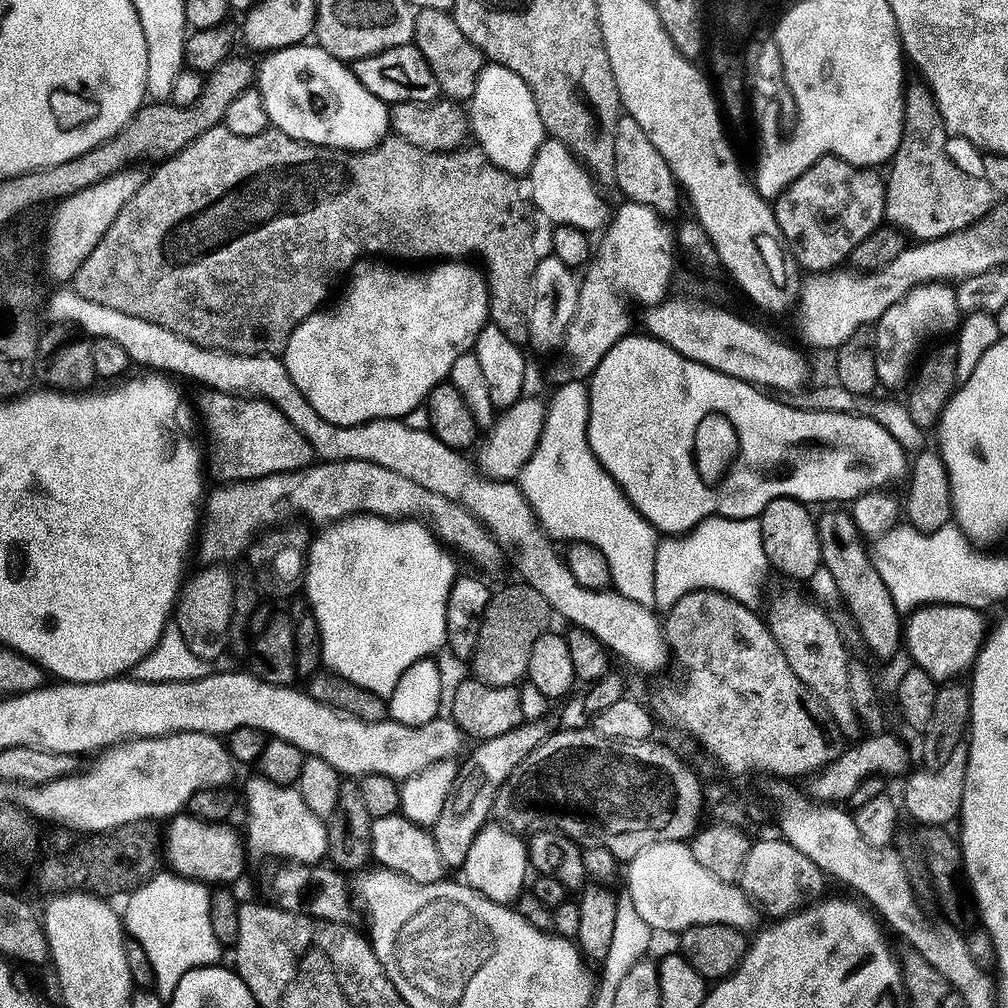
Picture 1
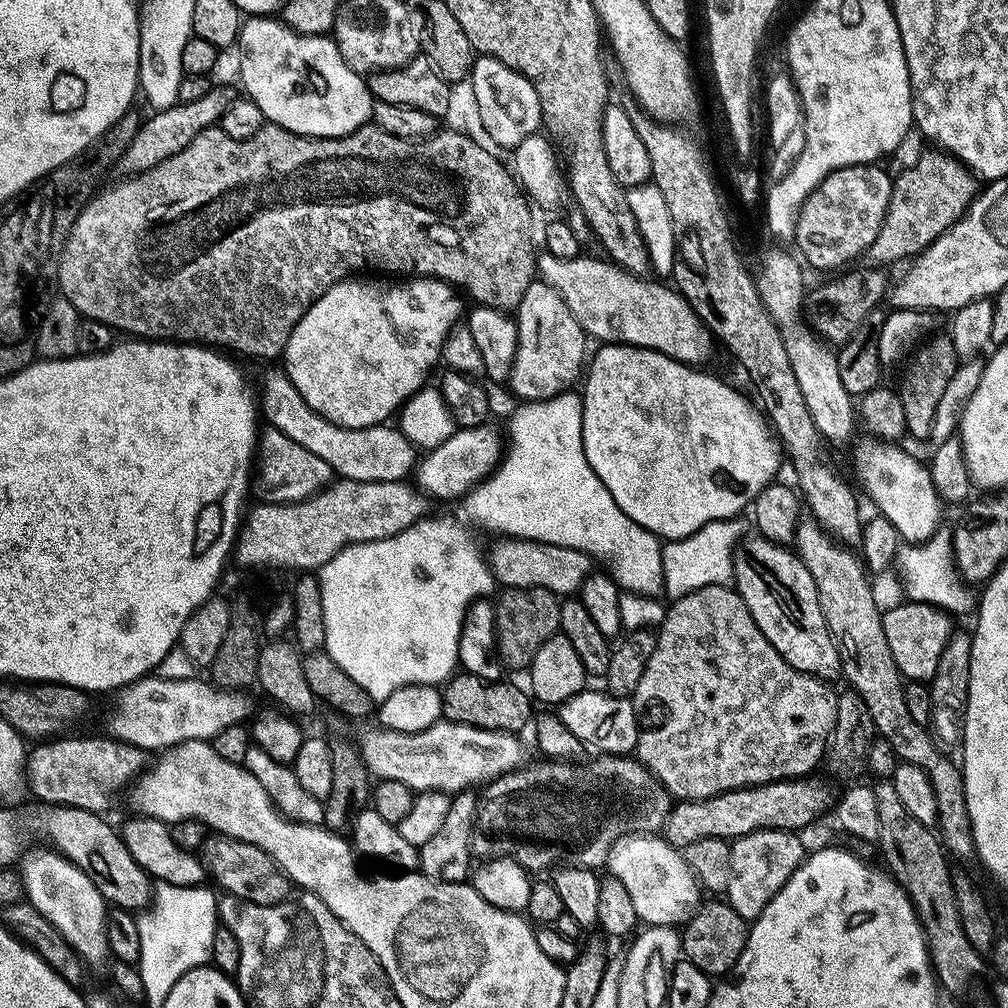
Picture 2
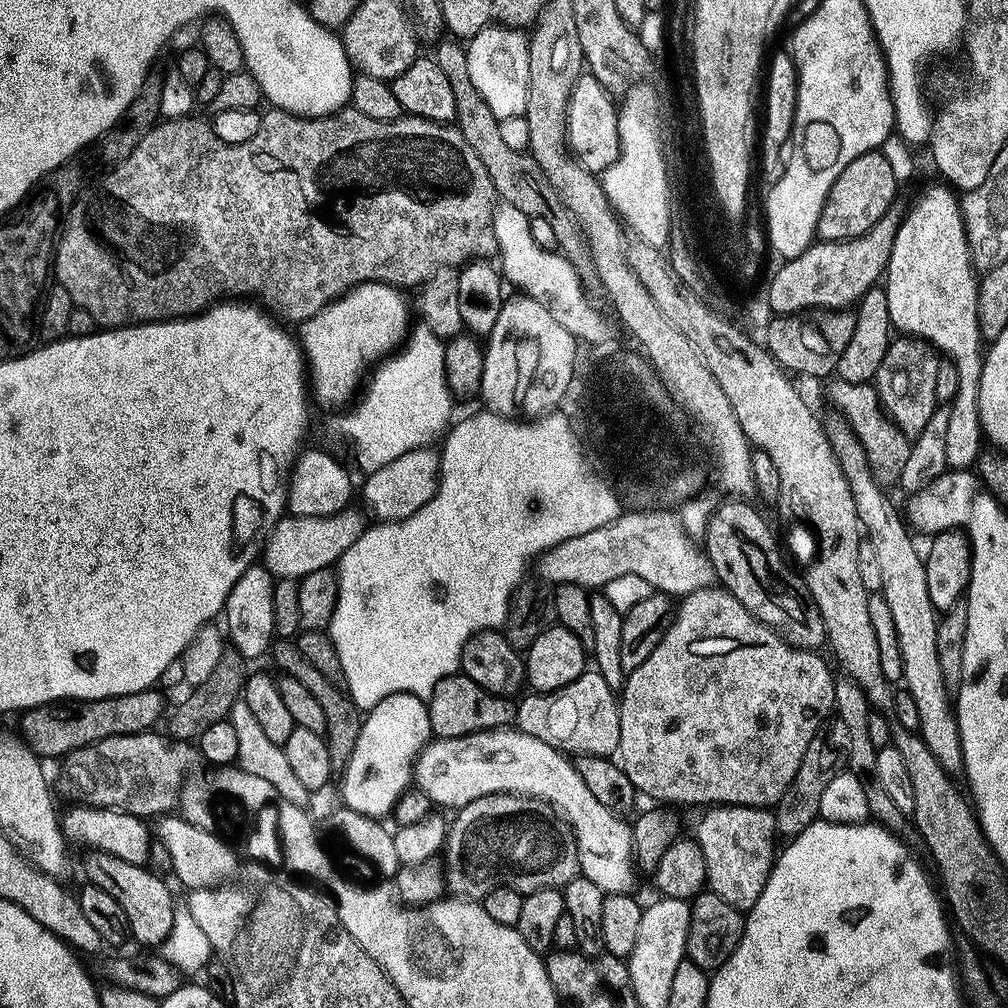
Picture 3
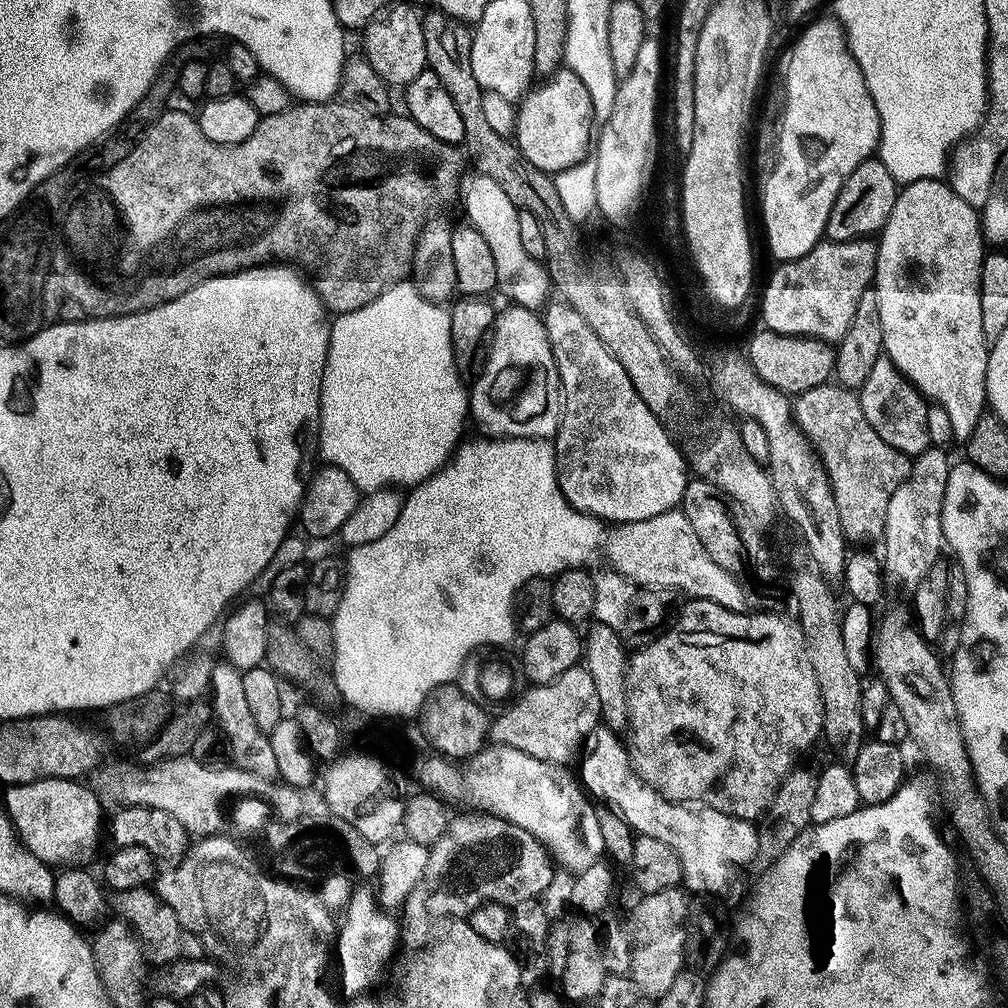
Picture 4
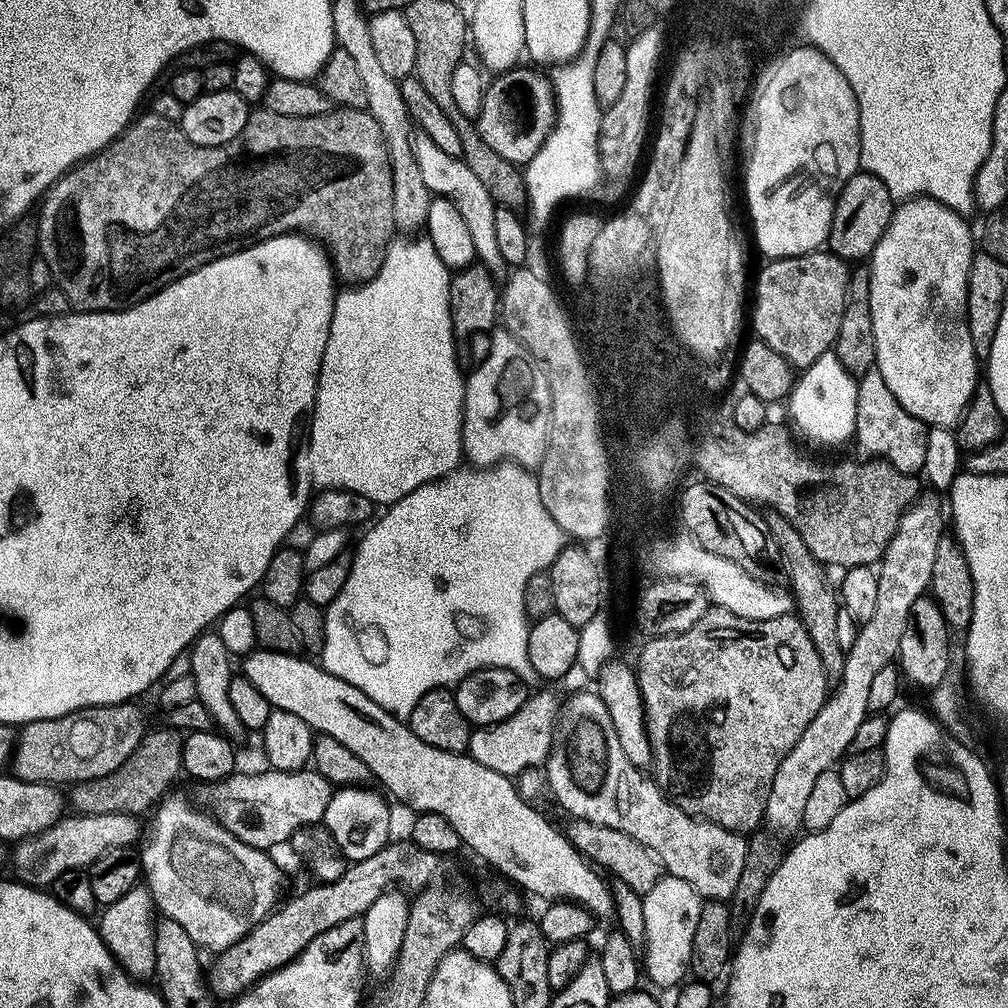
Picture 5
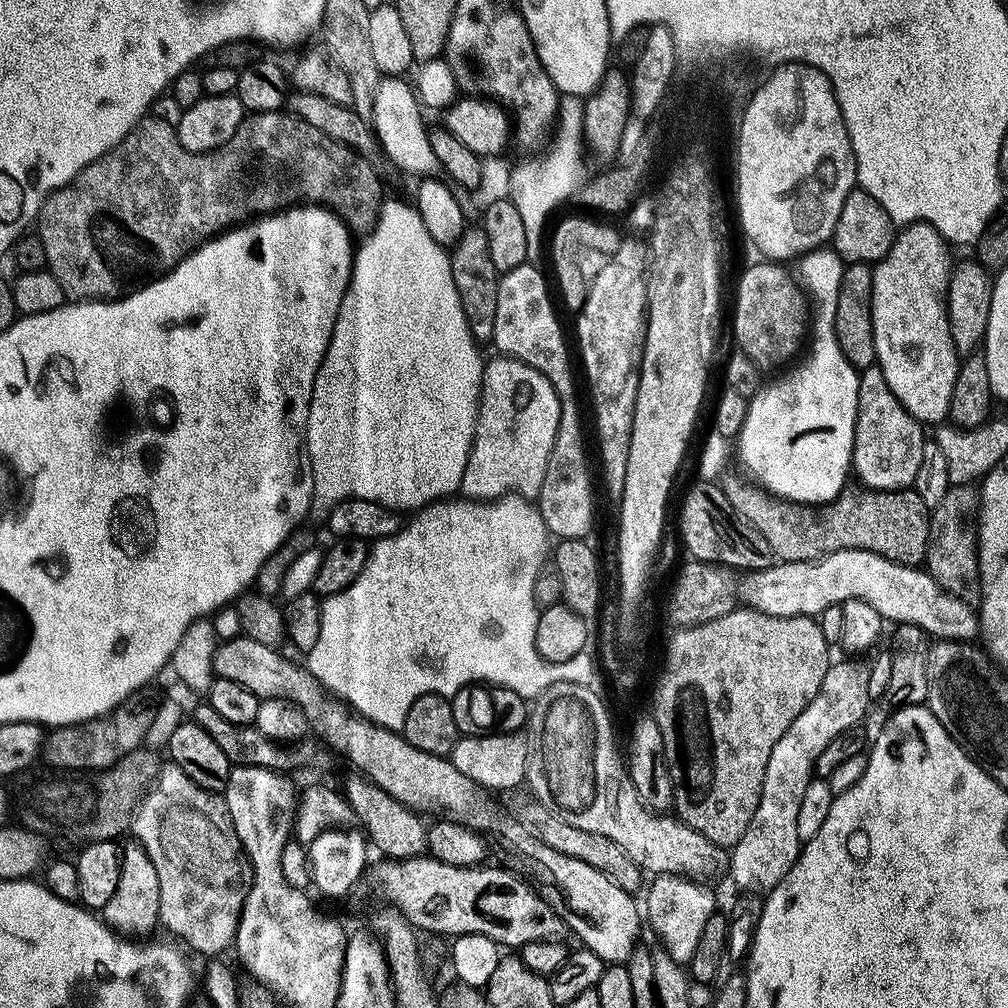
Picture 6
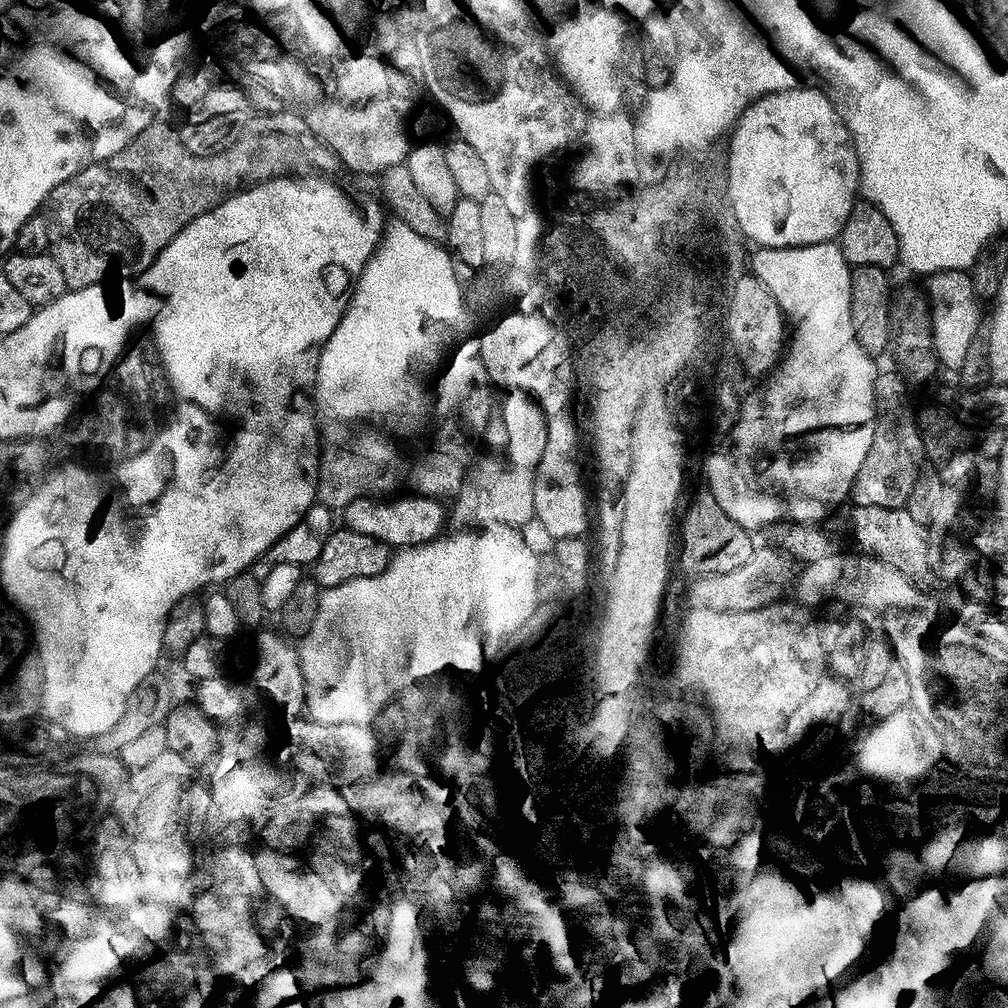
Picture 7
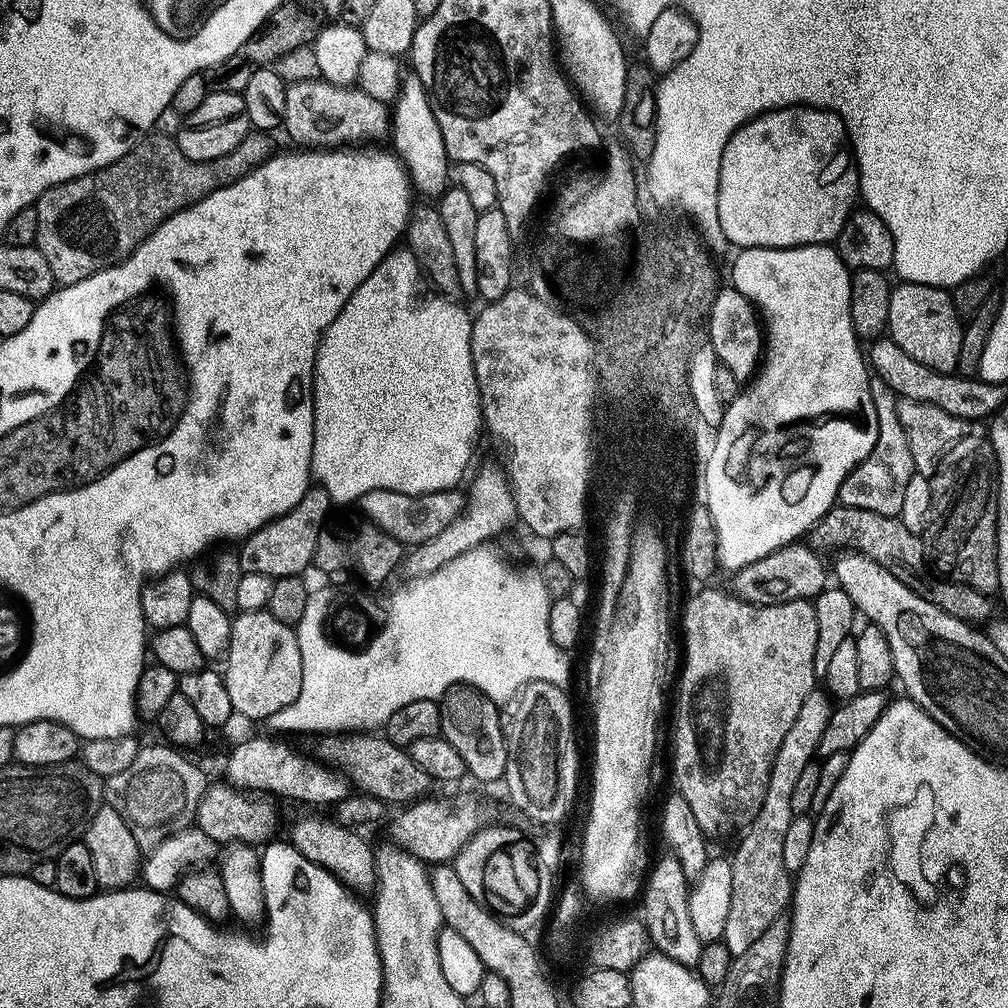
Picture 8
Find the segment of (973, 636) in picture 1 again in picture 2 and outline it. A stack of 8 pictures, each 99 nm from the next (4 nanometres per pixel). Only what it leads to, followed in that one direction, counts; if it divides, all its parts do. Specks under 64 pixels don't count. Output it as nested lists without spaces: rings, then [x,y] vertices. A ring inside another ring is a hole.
[[[916,601],[903,603],[890,610],[885,609],[881,615],[886,642],[901,675],[912,682],[927,683],[937,673],[938,659],[953,634],[954,625],[947,611],[935,608],[932,604]]]

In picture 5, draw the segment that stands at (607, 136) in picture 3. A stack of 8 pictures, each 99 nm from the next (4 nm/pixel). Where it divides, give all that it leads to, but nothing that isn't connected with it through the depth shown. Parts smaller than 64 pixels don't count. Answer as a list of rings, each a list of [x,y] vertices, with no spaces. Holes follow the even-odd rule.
[[[517,66],[499,73],[493,84],[487,85],[482,96],[481,112],[475,121],[480,137],[496,154],[511,164],[524,166],[538,154],[556,121],[556,98],[552,81],[535,67]]]

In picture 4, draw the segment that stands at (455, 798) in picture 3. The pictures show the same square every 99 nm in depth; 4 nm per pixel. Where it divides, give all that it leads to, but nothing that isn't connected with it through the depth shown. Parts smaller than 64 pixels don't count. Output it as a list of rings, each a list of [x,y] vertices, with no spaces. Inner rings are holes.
[[[495,742],[481,748],[467,761],[467,764],[463,769],[467,795],[472,795],[484,807],[481,809],[487,810],[491,815],[506,819],[531,832],[540,844],[550,849],[551,855],[557,861],[560,859],[572,871],[572,874],[583,872],[605,855],[604,842],[600,833],[601,817],[596,817],[589,793],[584,791],[579,779],[573,773],[571,776],[567,772],[569,769],[565,765],[539,760],[522,750],[516,750],[514,746]]]

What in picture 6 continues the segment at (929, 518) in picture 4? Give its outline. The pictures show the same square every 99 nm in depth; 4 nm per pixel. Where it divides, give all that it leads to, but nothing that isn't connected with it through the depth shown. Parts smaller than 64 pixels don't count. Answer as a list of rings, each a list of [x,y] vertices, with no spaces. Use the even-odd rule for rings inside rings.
[[[844,658],[829,663],[826,670],[826,678],[822,678],[822,686],[818,694],[794,718],[790,730],[774,746],[770,754],[770,762],[766,762],[766,774],[762,778],[762,790],[760,791],[760,801],[754,810],[754,818],[750,818],[750,826],[746,826],[746,834],[730,850],[730,872],[732,868],[732,880],[740,888],[749,888],[752,892],[763,893],[765,890],[771,890],[787,876],[792,865],[796,863],[800,856],[802,842],[798,838],[798,806],[802,806],[802,794],[806,794],[806,786],[814,778],[816,771],[816,759],[830,746],[834,738],[838,738],[844,732],[853,731],[870,708],[870,697],[868,687],[870,686],[870,667],[864,664],[860,658]]]

